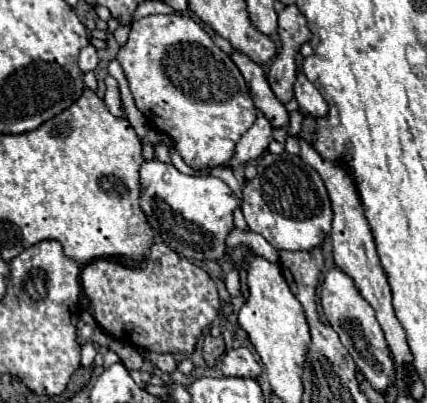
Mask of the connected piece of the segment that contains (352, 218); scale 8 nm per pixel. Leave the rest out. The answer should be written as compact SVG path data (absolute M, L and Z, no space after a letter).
M299 110L294 111L290 116L290 125L288 128L288 134L297 137L301 147L301 157L303 161L307 161L323 179L327 191L329 191L329 197L331 197L331 205L333 205L333 229L331 229L331 239L333 239L333 257L335 257L335 265L339 269L343 269L357 285L359 293L369 301L369 305L375 309L375 315L377 315L377 321L385 333L385 339L389 343L389 349L395 357L395 363L403 365L403 363L411 363L411 353L409 353L409 347L407 347L407 341L405 341L405 333L403 333L403 327L399 325L395 313L393 313L393 305L391 305L391 289L389 289L389 283L387 283L387 277L385 277L385 271L379 263L379 257L377 257L377 251L375 251L375 241L373 241L373 235L371 235L371 227L363 215L363 209L361 209L361 201L359 201L359 195L355 191L355 183L353 179L349 177L347 169L339 163L331 163L331 161L325 161L319 157L319 153L307 143L304 139L299 137L299 131L301 130L301 123L303 115Z

